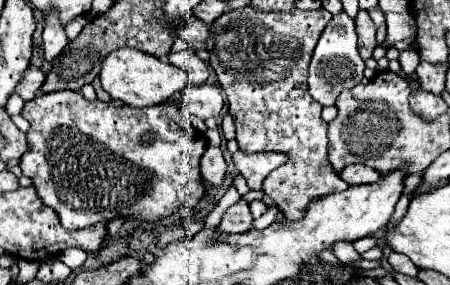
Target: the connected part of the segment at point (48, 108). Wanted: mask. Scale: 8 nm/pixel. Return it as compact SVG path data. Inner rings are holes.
M61 90L39 94L31 102L25 102L21 116L31 124L27 132L29 150L19 162L23 176L33 180L41 200L57 212L61 224L69 230L87 228L119 216L157 222L183 206L193 208L205 192L201 186L199 158L205 152L207 140L201 132L191 128L175 104L165 102L149 108L129 108L105 104L101 100L87 102L81 92ZM145 130L153 130L155 134L155 140L149 146L141 144L141 134Z

